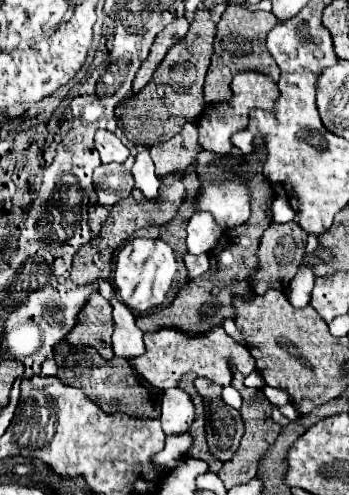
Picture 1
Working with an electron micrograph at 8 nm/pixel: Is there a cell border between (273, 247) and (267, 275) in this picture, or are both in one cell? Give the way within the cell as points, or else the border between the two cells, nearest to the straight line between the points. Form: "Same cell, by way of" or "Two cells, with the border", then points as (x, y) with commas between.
Same cell, by way of (272, 260)

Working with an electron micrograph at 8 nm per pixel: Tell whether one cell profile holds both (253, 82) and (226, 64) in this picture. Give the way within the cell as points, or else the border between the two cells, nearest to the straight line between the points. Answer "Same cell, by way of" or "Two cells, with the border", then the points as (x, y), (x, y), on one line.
Two cells, with the border (206, 103), (227, 102), (231, 99), (232, 78), (241, 71), (264, 73), (278, 82)

